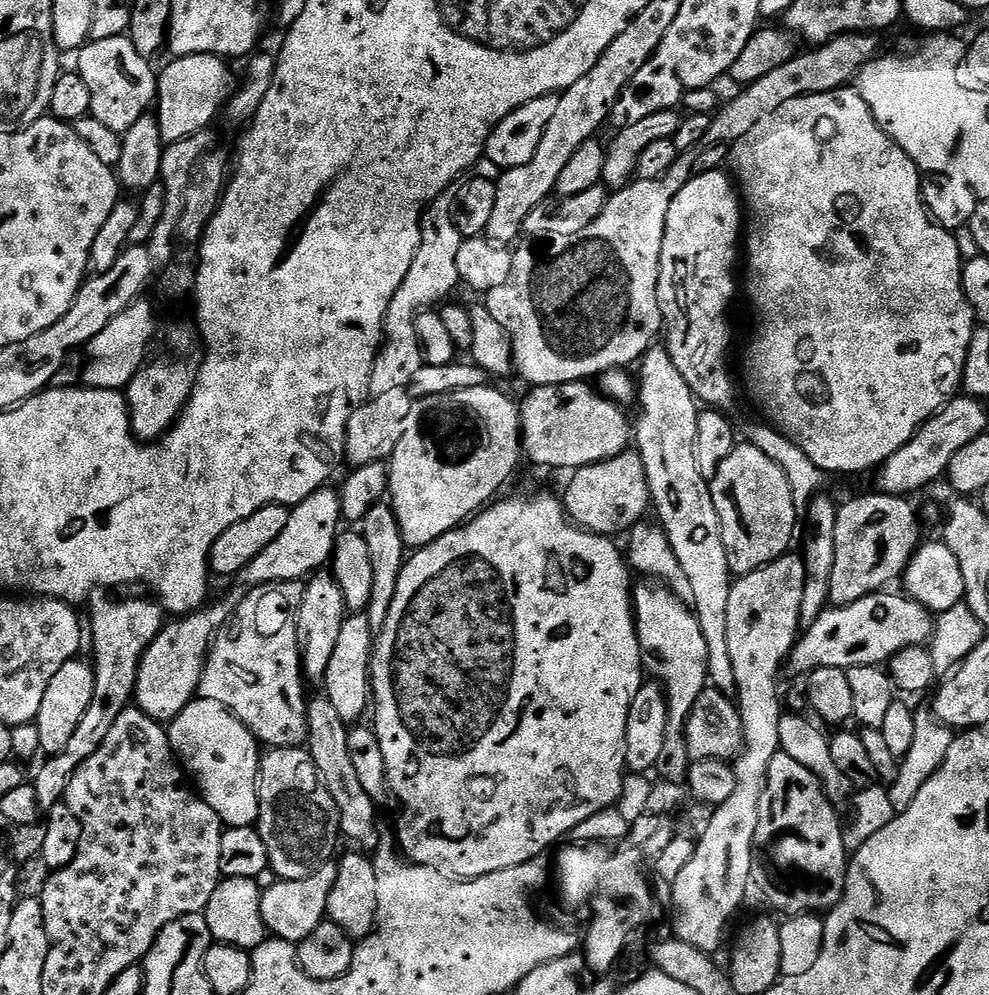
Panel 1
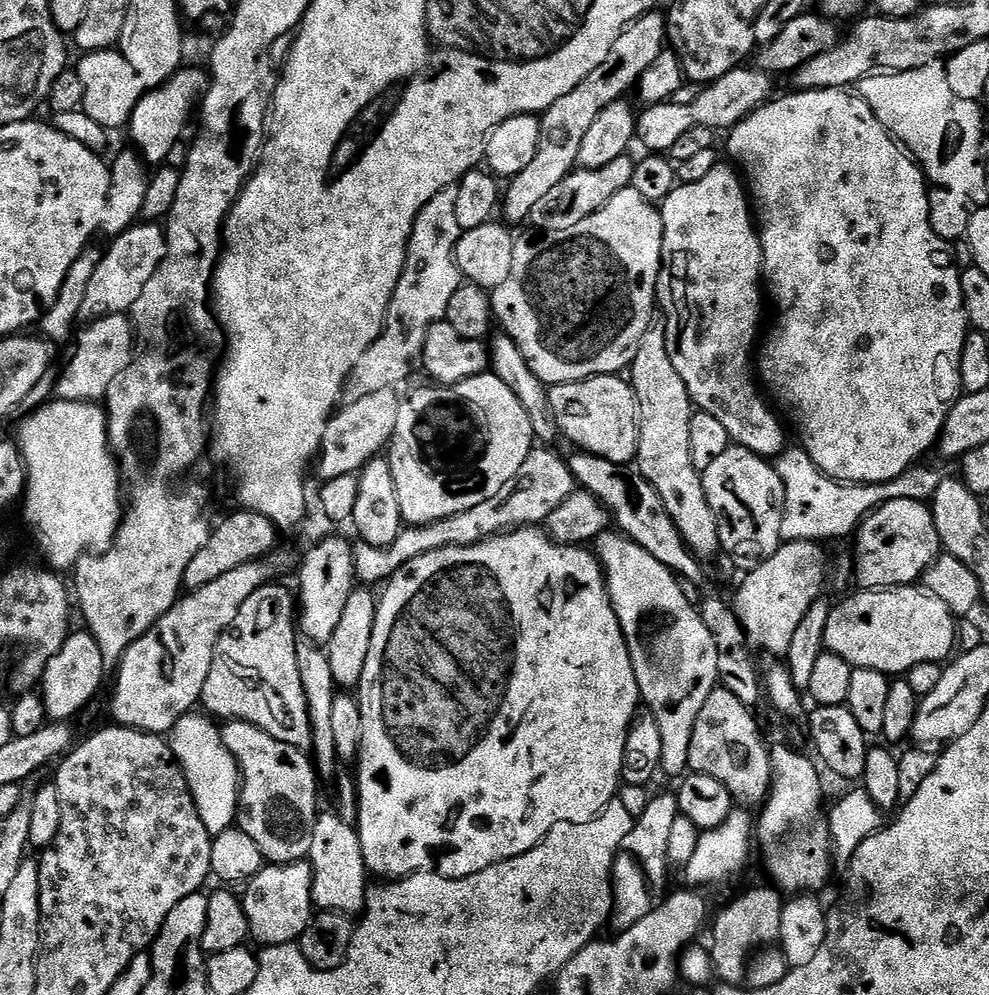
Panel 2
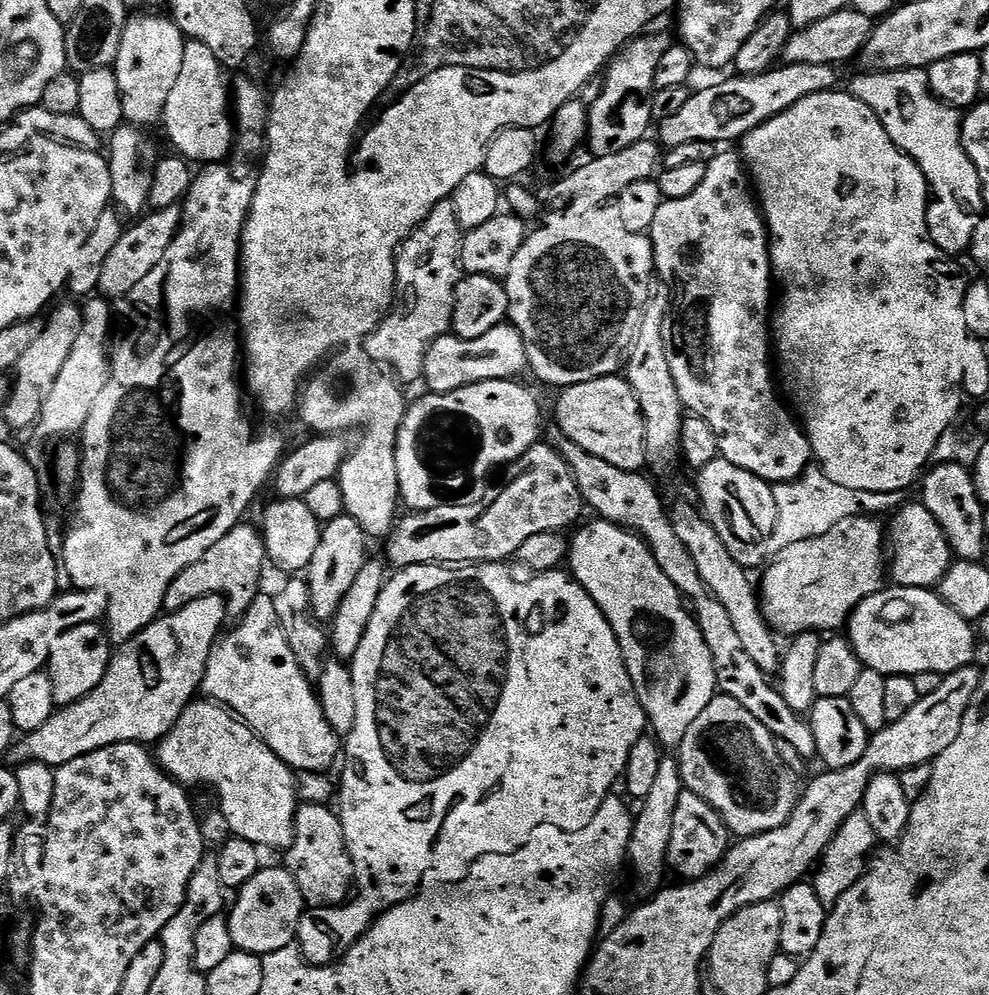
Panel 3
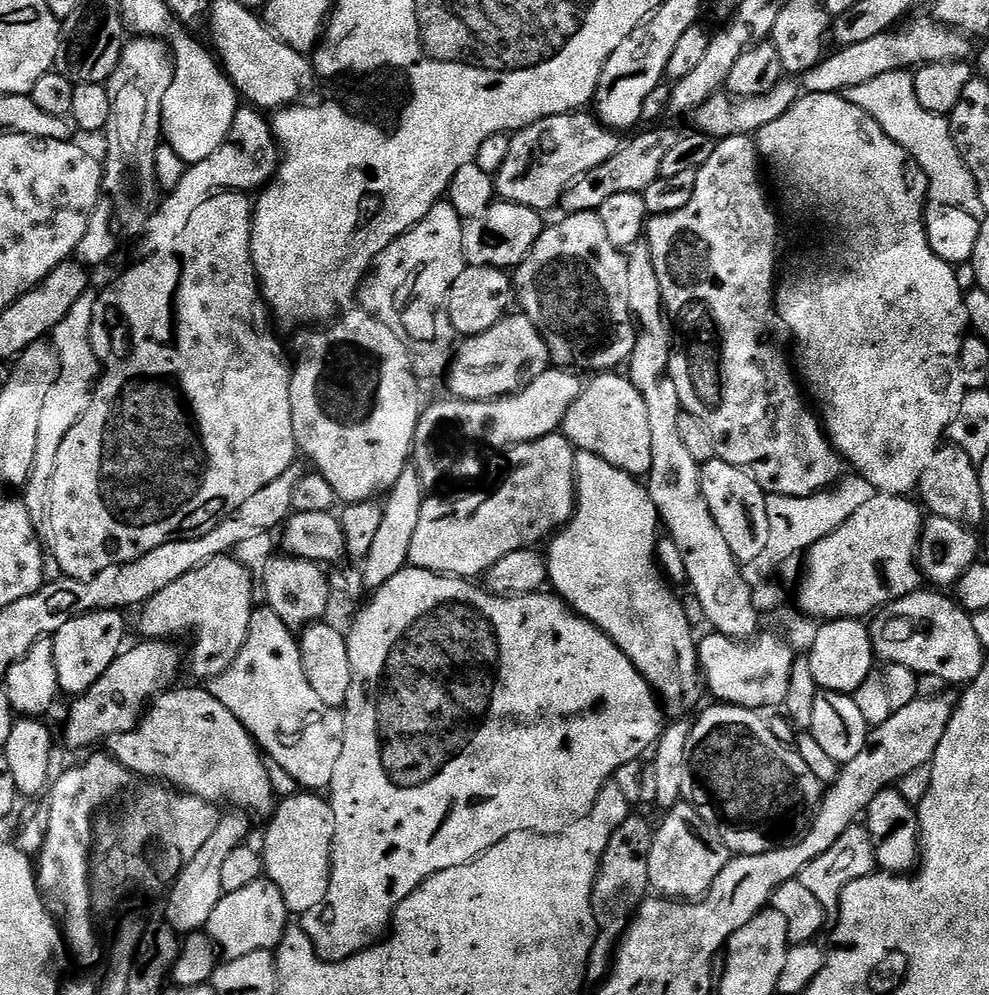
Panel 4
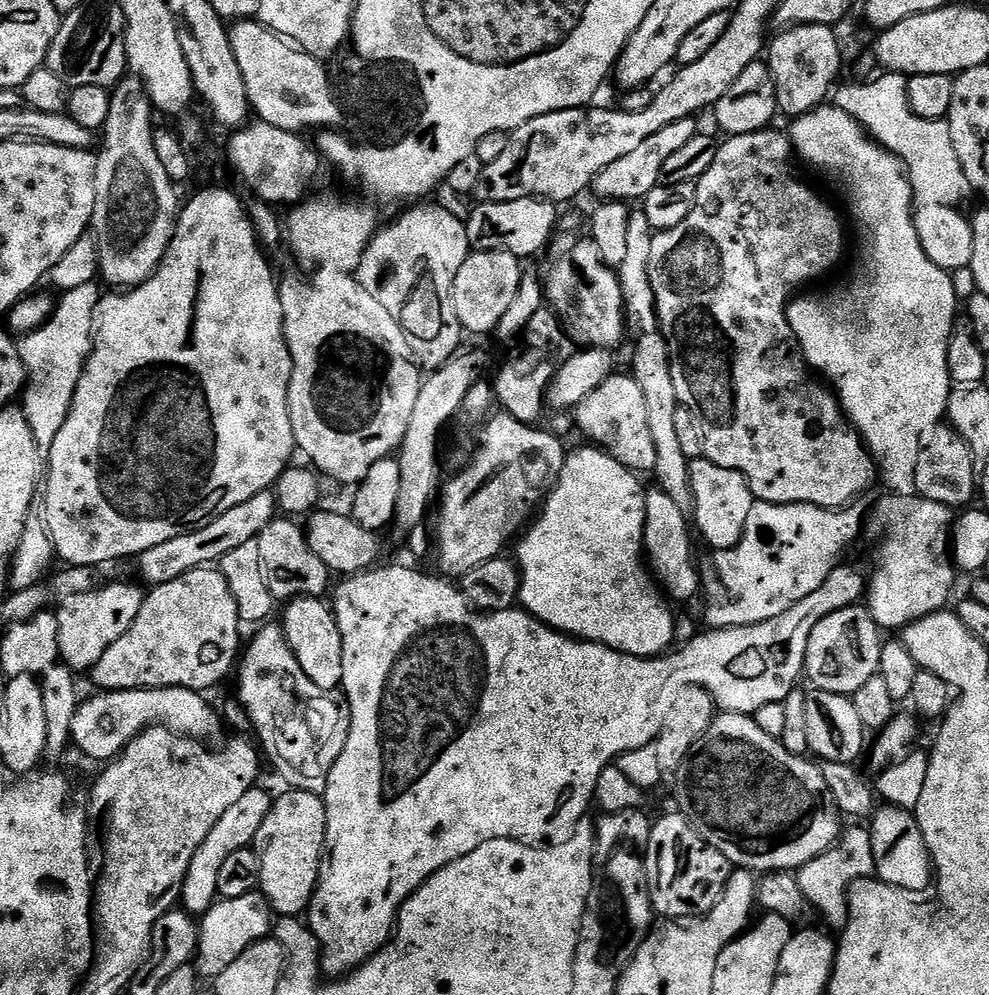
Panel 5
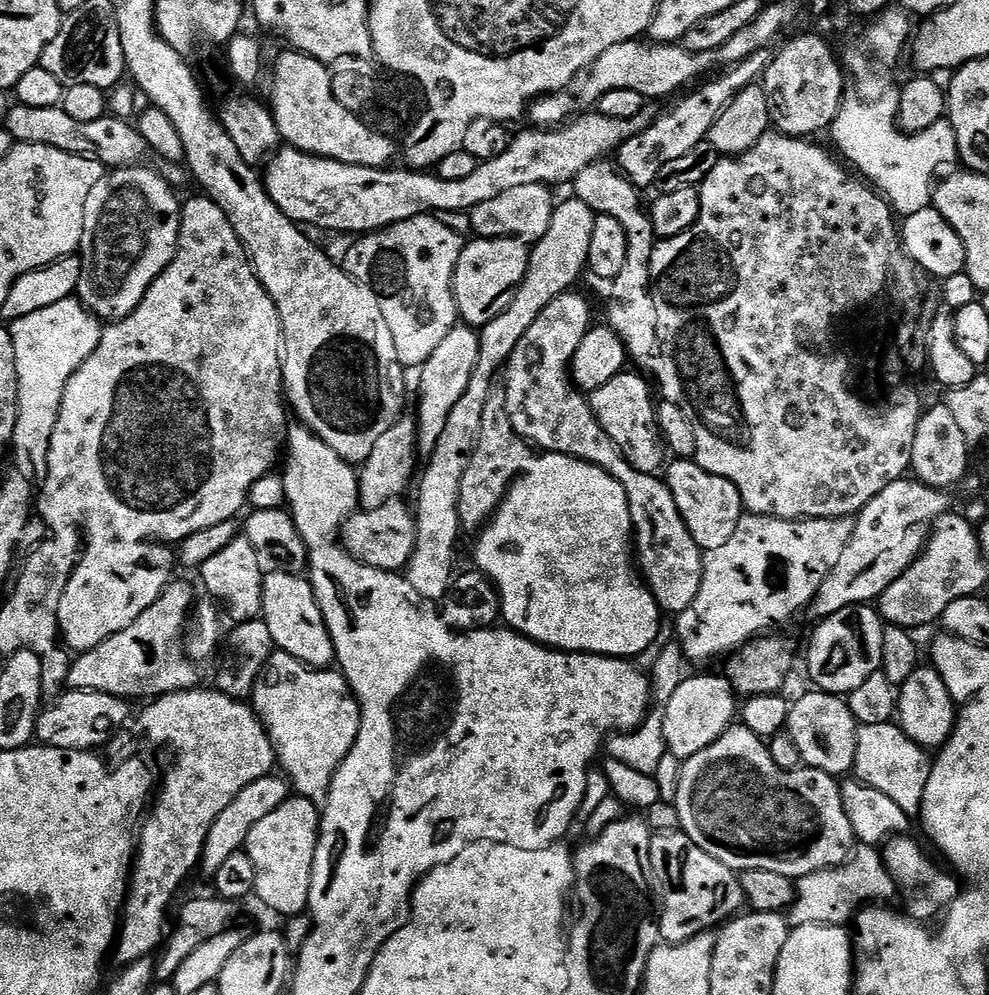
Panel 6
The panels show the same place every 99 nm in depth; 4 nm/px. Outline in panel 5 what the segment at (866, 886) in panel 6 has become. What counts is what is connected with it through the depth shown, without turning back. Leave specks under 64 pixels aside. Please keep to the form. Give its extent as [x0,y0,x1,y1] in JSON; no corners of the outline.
[796,826,876,929]

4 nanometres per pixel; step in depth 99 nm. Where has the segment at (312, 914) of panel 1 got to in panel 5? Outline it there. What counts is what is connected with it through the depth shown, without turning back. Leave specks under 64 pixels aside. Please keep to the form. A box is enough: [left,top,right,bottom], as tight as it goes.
[194,891,274,978]

